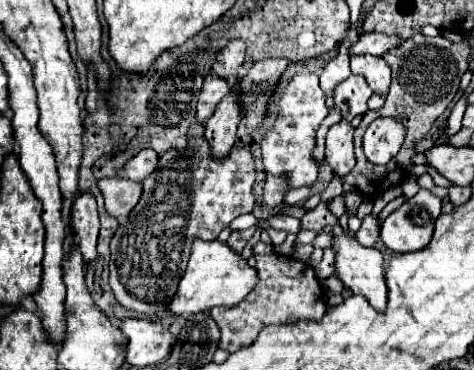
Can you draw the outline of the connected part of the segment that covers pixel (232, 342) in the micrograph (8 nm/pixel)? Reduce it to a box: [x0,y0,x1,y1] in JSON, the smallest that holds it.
[212,253,326,353]

